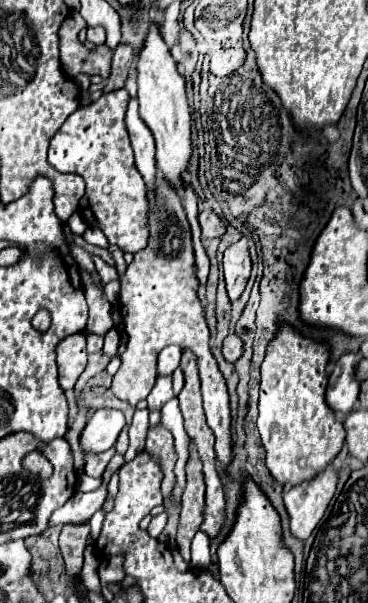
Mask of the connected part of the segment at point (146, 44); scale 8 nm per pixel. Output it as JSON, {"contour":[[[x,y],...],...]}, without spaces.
{"contour":[[[151,21],[147,39],[143,41],[143,51],[137,55],[137,97],[139,115],[151,129],[157,145],[157,167],[159,173],[173,185],[181,187],[183,173],[191,157],[191,111],[185,97],[185,81],[173,61],[167,43],[161,37],[157,23]]]}

